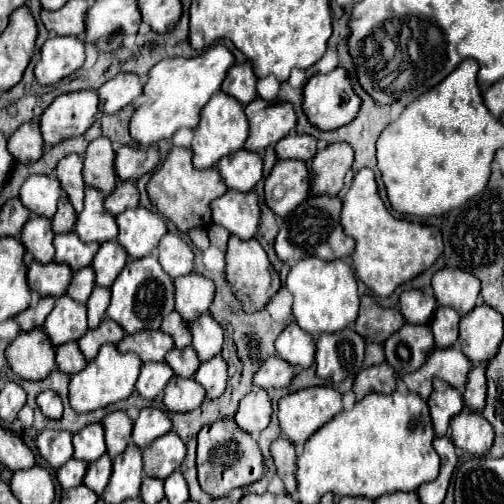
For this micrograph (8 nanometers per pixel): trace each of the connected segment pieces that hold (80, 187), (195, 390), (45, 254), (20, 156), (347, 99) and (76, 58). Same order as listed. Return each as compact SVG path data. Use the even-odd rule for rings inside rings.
M77 154L65 156L63 160L59 160L55 172L57 172L57 180L61 184L61 188L67 192L71 206L75 208L75 212L79 214L79 208L83 208L83 192L85 192L85 184L83 184L83 160Z
M173 376L165 386L163 406L169 412L191 412L199 408L203 400L203 388L199 388L199 384L195 384L193 378Z
M29 218L23 226L21 244L25 252L31 252L33 258L41 264L47 264L53 260L55 248L53 248L53 232L51 232L51 220L49 218Z
M33 120L17 128L7 140L7 150L11 152L17 164L33 164L35 160L39 160L39 156L43 154L39 124Z
M335 68L329 74L315 74L303 88L303 112L307 120L319 130L335 130L343 124L349 124L359 112L359 98L355 96L347 72L343 68Z
M53 36L41 46L41 60L37 62L33 74L41 86L57 84L75 72L85 60L85 44L75 36Z

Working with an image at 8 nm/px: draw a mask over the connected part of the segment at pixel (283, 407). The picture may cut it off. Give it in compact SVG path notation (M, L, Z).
M315 386L283 396L277 416L281 432L301 448L309 436L341 410L341 394L333 386Z

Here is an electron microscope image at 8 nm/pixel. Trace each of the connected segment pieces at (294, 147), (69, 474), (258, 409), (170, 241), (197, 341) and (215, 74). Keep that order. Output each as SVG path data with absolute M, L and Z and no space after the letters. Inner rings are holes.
M289 134L275 144L275 154L279 160L303 160L309 162L317 152L317 140L313 136Z
M71 458L67 464L63 464L63 466L57 470L57 482L61 484L63 490L75 488L75 486L83 484L83 472L85 472L85 470L87 470L87 464L83 464L81 460Z
M253 388L241 402L235 412L237 426L247 434L259 434L267 428L271 418L271 402L267 398L267 392L261 388Z
M165 234L157 246L161 268L175 280L193 272L193 248L177 234Z
M203 314L203 316L199 316L199 320L191 322L189 330L193 336L191 346L201 362L207 362L221 352L223 328L209 314Z
M217 44L195 58L165 58L149 70L149 78L143 86L143 96L135 104L135 112L129 122L129 134L137 144L155 144L169 140L179 128L195 128L199 112L211 94L219 92L223 76L233 66L233 54Z

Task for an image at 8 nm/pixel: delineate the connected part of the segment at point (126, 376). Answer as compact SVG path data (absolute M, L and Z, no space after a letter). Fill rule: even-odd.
M105 344L99 354L87 362L85 370L71 376L69 382L69 404L77 414L93 412L99 408L105 408L109 404L115 404L119 400L125 400L135 390L135 380L139 376L141 360L135 354L121 354L113 344Z

